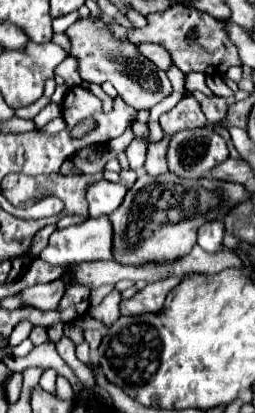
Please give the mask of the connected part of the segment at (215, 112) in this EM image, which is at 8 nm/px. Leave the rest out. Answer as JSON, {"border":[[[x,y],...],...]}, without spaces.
{"border":[[[193,92],[193,97],[201,104],[203,113],[207,120],[212,123],[221,123],[225,120],[228,111],[228,100],[218,96],[205,96],[201,92]]]}

